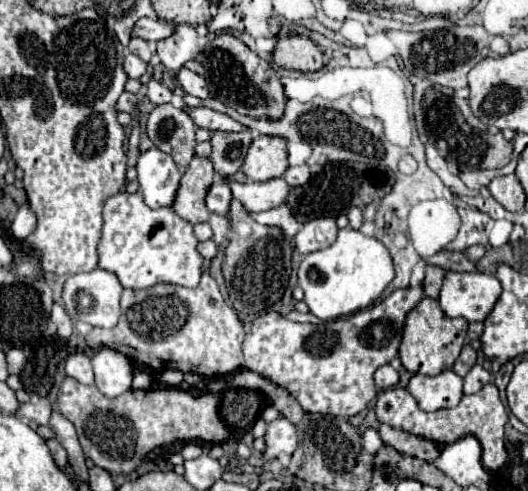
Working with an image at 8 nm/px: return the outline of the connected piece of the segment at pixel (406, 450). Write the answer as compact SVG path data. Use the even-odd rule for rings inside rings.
M381 424L377 430L379 430L379 436L385 442L385 446L395 448L399 454L413 456L413 458L419 458L425 462L433 462L439 454L435 442L429 442L427 438L417 438L413 434L405 434L403 430L397 430L389 424Z

